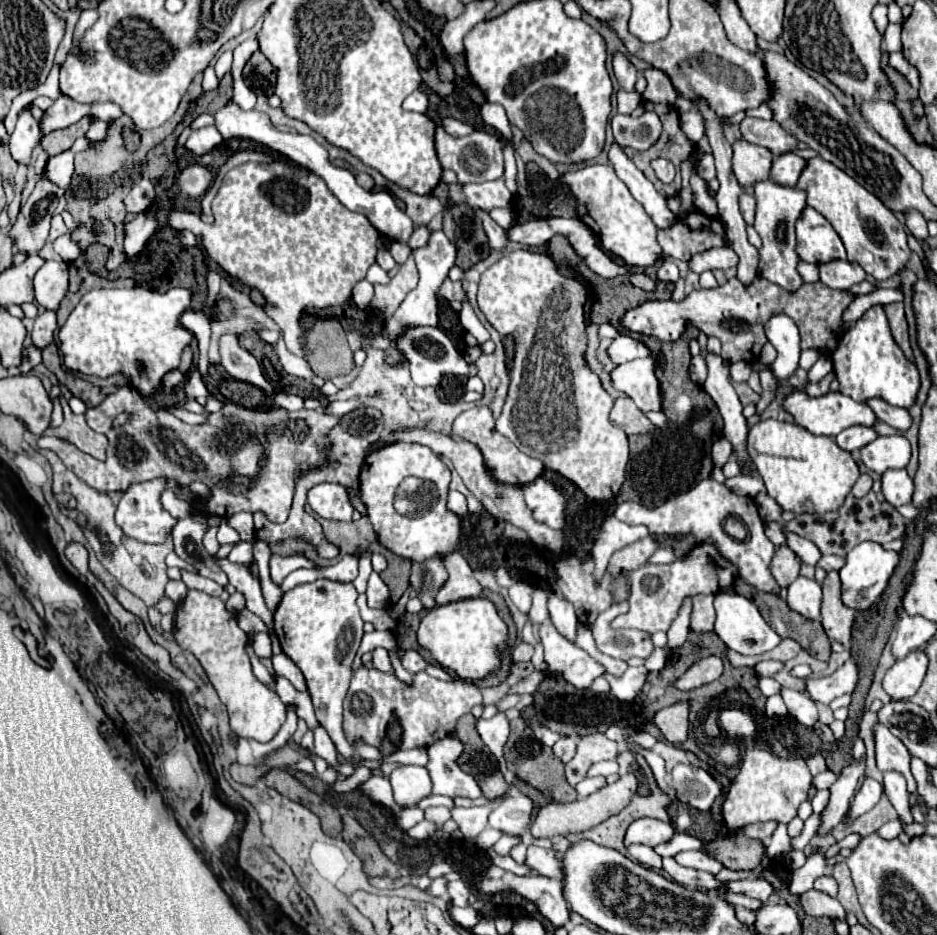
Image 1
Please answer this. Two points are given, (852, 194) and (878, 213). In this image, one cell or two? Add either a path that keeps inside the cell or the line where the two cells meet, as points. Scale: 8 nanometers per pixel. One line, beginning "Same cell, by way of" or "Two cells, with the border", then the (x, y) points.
Same cell, by way of (868, 199)

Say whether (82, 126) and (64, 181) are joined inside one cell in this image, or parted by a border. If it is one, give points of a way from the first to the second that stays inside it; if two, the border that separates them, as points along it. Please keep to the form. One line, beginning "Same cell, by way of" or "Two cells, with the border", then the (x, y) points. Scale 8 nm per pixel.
Two cells, with the border (51, 156), (57, 156), (58, 154), (64, 153), (66, 150), (73, 148), (75, 141), (81, 138)

